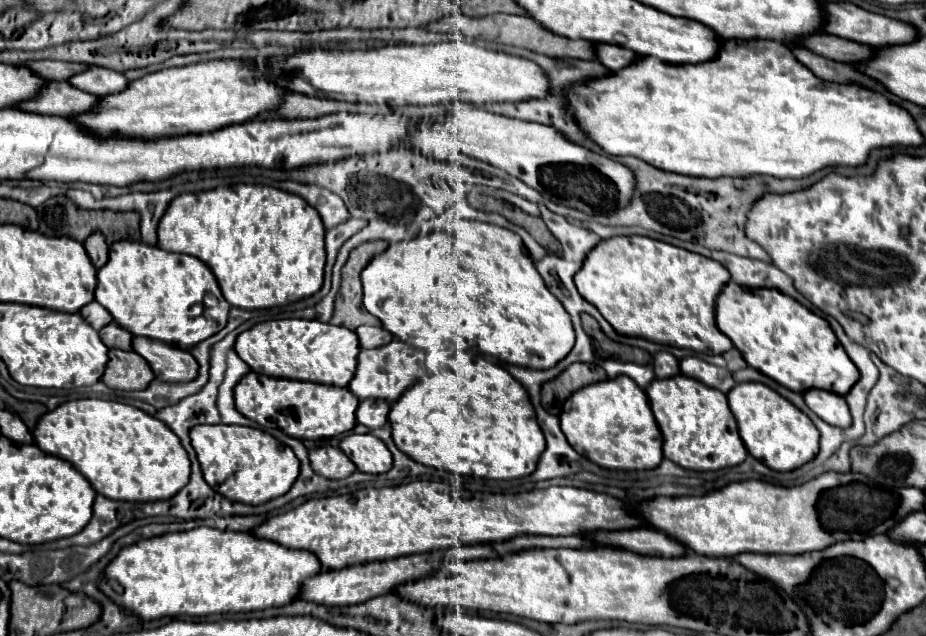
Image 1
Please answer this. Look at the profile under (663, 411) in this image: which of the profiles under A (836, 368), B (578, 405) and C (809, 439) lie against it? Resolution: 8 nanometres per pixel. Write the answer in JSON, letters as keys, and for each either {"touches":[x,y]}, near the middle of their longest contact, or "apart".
{"A":"apart","B":{"touches":[656,422]},"C":{"touches":[736,424]}}

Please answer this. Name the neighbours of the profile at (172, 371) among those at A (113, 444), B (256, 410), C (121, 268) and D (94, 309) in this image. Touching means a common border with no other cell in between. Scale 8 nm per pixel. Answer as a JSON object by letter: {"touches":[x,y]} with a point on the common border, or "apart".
{"A":"apart","B":"apart","C":{"touches":[162,341]},"D":"apart"}

